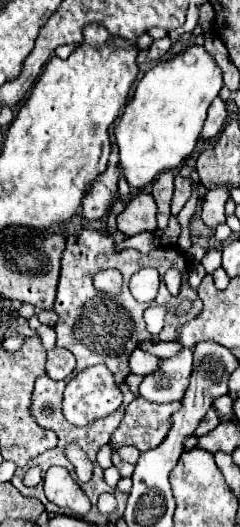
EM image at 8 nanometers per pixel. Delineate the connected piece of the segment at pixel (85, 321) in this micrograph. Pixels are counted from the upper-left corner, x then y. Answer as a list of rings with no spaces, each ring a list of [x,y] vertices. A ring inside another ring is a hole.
[[[83,230],[79,236],[69,236],[67,246],[63,252],[63,262],[61,262],[61,278],[59,278],[59,288],[57,288],[57,300],[55,300],[55,312],[59,314],[59,322],[55,326],[57,332],[57,346],[67,348],[77,356],[77,370],[95,366],[95,364],[105,364],[111,374],[115,376],[115,382],[119,384],[123,392],[123,406],[127,406],[135,394],[127,388],[125,378],[131,374],[127,360],[129,354],[143,342],[143,340],[175,340],[175,330],[185,324],[195,312],[199,312],[201,302],[197,298],[197,292],[183,280],[181,292],[177,298],[171,298],[165,282],[161,282],[161,292],[153,300],[155,304],[183,304],[189,300],[193,306],[189,312],[179,314],[179,322],[165,322],[165,328],[161,330],[159,336],[153,336],[147,332],[145,324],[127,324],[127,284],[131,278],[131,270],[135,268],[133,258],[145,258],[141,252],[129,248],[129,250],[117,250],[115,242],[111,236],[95,232],[95,230]],[[103,268],[117,268],[123,274],[123,292],[119,296],[107,296],[95,290],[93,286],[93,276],[103,270]]]

